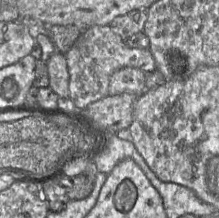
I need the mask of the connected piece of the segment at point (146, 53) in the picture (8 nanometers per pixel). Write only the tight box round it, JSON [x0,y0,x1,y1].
[65,25,156,113]

